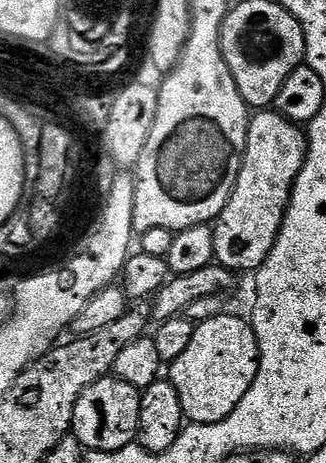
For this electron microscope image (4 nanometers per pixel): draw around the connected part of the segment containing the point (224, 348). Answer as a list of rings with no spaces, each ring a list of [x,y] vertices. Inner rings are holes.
[[[230,313],[197,323],[187,351],[168,366],[168,381],[179,393],[185,417],[199,426],[227,418],[244,400],[244,392],[252,388],[258,375],[260,355],[253,325]]]

